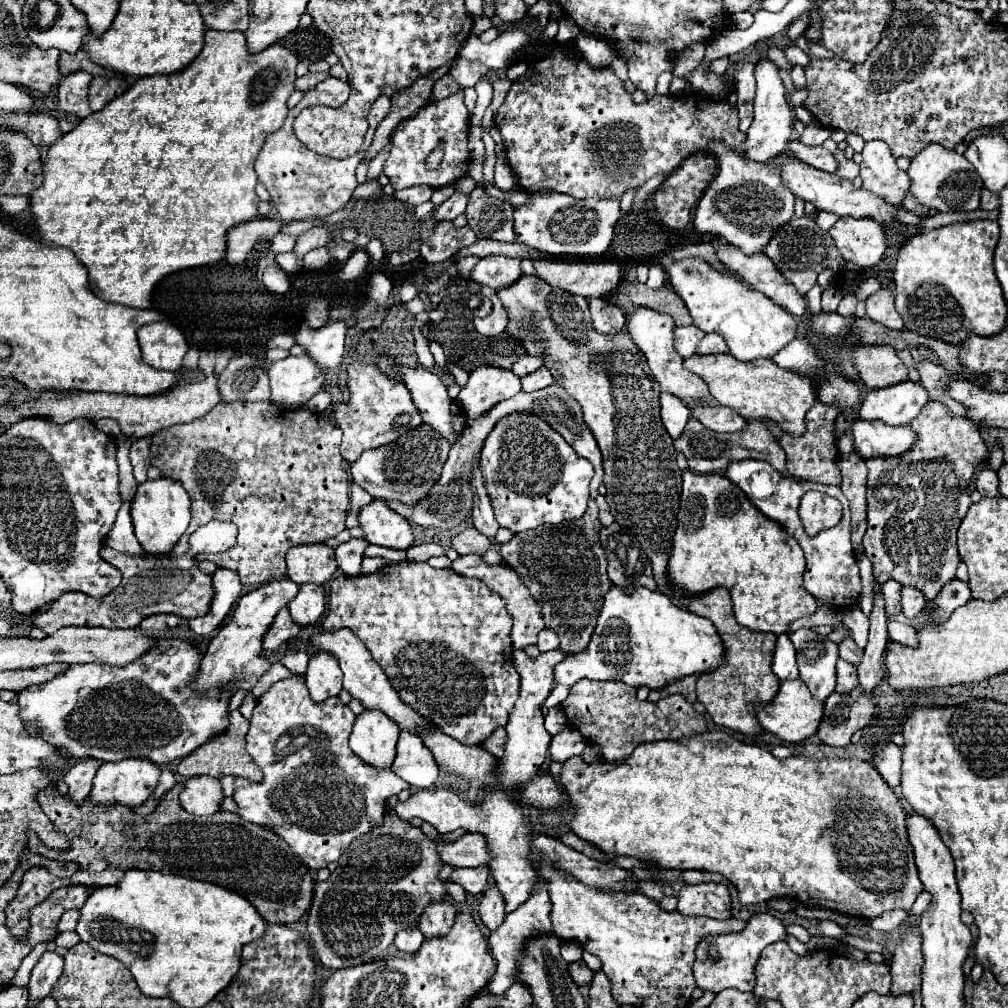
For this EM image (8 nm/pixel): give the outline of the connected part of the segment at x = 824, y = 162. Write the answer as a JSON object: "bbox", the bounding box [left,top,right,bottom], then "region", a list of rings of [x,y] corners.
{"bbox":[789,139,837,173],"region":[[[793,139],[793,141],[789,141],[789,149],[795,153],[797,159],[801,159],[803,163],[809,163],[815,169],[829,171],[829,173],[835,173],[835,169],[837,169],[833,153],[829,153],[821,145],[819,147],[809,147],[809,145],[801,145],[799,139]]]}

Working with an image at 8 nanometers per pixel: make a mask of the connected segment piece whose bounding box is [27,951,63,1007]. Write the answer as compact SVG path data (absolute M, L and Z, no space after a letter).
M45 951L39 959L39 963L35 965L35 969L31 971L31 981L29 981L29 1005L37 1005L37 1001L41 1001L41 997L47 997L53 989L53 985L57 983L57 979L61 977L63 971L63 957L55 951Z

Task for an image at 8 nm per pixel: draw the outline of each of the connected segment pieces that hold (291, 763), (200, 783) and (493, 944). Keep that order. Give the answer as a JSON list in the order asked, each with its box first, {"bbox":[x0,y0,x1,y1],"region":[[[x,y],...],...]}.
[{"bbox":[233,677,411,871],"region":[[[303,677],[273,683],[269,691],[257,699],[249,723],[251,727],[247,733],[247,751],[261,767],[263,779],[255,783],[245,777],[235,777],[233,801],[237,803],[237,815],[249,823],[261,823],[277,831],[277,835],[289,843],[293,853],[309,869],[319,871],[337,861],[353,839],[381,825],[385,815],[385,801],[391,795],[397,795],[403,789],[411,789],[411,785],[401,781],[401,777],[397,777],[391,769],[377,769],[361,761],[349,749],[347,739],[355,723],[355,713],[351,713],[351,709],[343,705],[339,697],[329,697],[323,703],[315,703],[309,697]]]},{"bbox":[179,777,223,815],"region":[[[191,777],[187,779],[179,801],[187,813],[193,815],[211,815],[219,811],[219,803],[223,799],[221,783],[213,777]]]},{"bbox":[487,877,553,995],"region":[[[537,877],[535,889],[529,895],[529,899],[523,905],[519,905],[515,911],[511,911],[495,931],[491,931],[489,949],[491,949],[493,959],[497,961],[497,971],[487,985],[489,993],[493,993],[493,995],[505,993],[505,989],[509,989],[509,985],[513,985],[519,979],[519,959],[521,959],[527,943],[537,939],[537,937],[553,933],[553,925],[549,921],[549,909],[551,909],[551,901],[549,901],[547,883],[541,877]]]}]

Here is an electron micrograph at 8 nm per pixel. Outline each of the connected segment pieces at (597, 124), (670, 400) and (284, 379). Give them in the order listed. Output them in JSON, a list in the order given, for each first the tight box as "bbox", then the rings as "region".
[{"bbox":[495,39,745,199],"region":[[[553,39],[551,49],[529,65],[527,73],[511,85],[495,115],[495,125],[505,143],[507,163],[523,189],[547,189],[577,199],[621,197],[625,191],[641,187],[655,175],[667,177],[693,153],[707,153],[709,139],[745,157],[745,133],[739,131],[737,107],[727,99],[709,99],[701,93],[689,93],[685,97],[653,95],[639,105],[611,67],[593,67],[585,59],[579,59],[571,41],[557,43]]]},{"bbox":[661,393,689,439],"region":[[[661,393],[661,421],[669,435],[675,439],[681,435],[687,419],[689,419],[689,407],[679,399],[669,393]]]},{"bbox":[267,355,325,409],"region":[[[305,355],[285,357],[267,367],[271,401],[285,409],[297,409],[325,385],[323,371]]]}]

